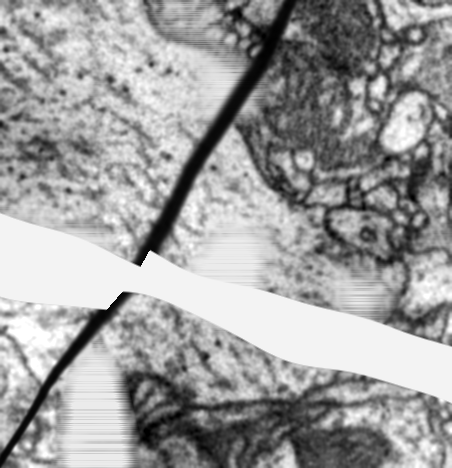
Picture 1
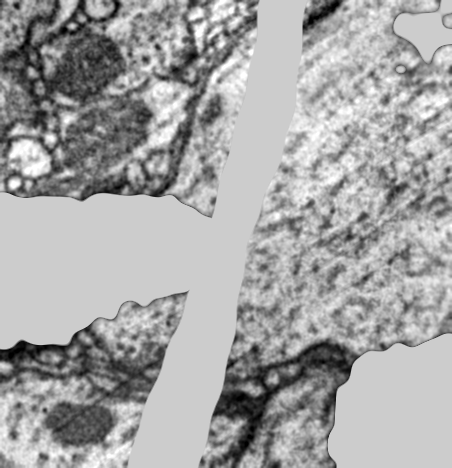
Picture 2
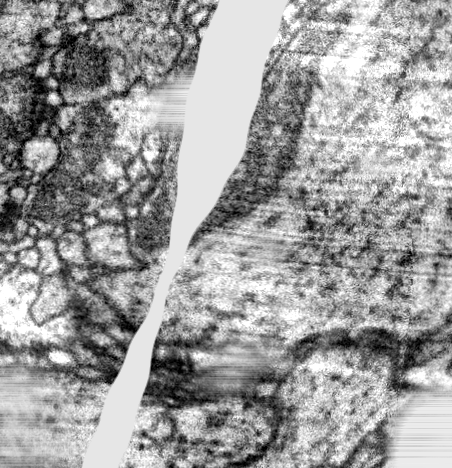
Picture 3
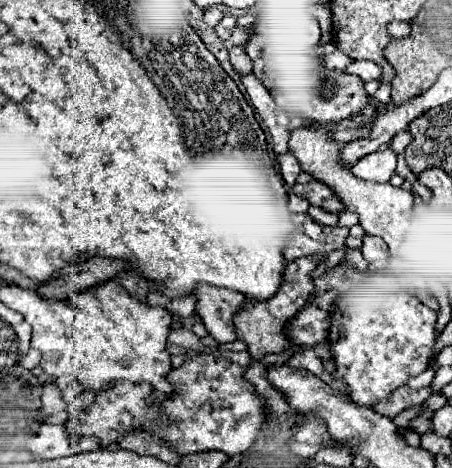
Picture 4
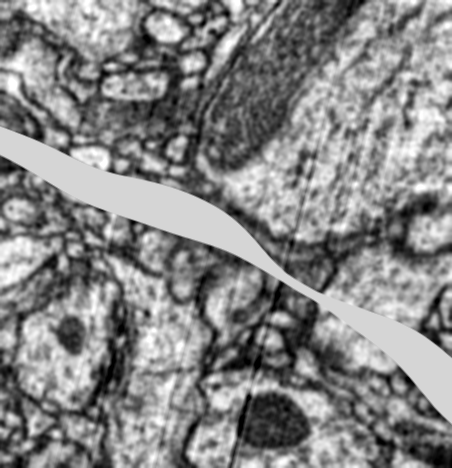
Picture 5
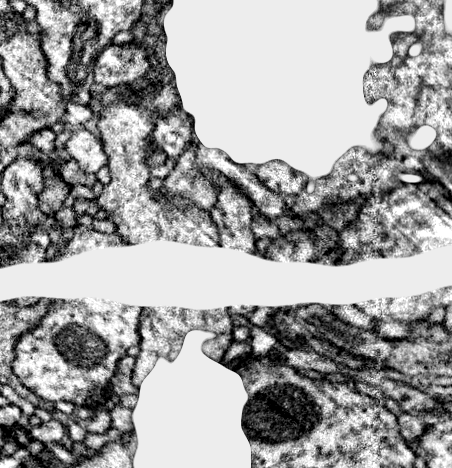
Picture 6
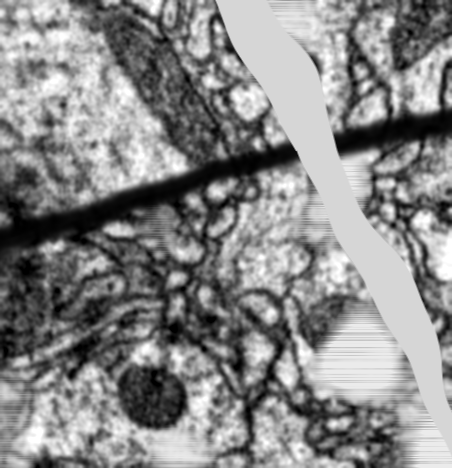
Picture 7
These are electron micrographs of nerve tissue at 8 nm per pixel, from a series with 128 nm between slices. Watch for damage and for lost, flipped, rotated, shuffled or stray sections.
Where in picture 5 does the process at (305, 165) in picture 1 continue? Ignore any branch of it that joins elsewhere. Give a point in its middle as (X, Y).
(175, 150)

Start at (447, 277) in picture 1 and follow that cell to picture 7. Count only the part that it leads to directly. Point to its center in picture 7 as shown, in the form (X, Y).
(338, 297)

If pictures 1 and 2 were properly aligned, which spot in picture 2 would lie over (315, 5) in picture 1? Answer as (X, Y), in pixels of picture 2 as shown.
(112, 52)

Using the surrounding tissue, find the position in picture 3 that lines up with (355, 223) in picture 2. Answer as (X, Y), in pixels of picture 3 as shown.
(367, 231)

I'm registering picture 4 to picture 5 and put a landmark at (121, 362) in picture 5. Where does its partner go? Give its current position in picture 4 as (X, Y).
(320, 344)

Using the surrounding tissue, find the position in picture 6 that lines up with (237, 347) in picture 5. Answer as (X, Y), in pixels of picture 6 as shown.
(248, 354)

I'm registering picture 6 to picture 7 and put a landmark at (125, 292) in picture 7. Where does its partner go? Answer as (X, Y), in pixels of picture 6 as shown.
(300, 324)

